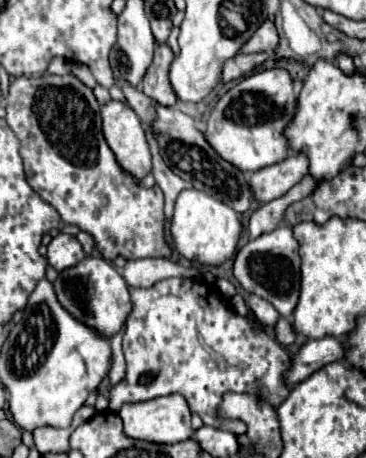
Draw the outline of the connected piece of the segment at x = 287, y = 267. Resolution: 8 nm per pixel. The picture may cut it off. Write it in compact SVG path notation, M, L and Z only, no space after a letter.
M278 226L272 232L266 232L242 246L234 260L234 276L244 290L264 296L264 300L268 300L284 318L290 318L298 302L300 288L300 256L298 242L292 236L292 228Z

